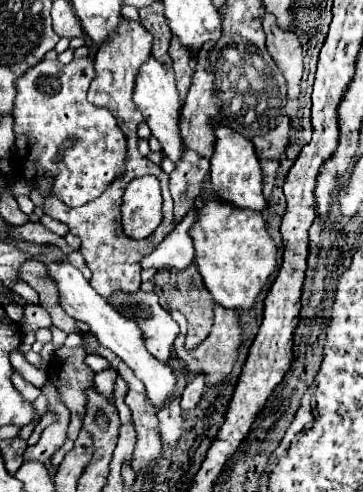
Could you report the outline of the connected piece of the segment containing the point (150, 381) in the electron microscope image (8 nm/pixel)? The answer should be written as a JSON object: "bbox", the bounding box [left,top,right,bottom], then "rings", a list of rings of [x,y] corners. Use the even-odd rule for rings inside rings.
{"bbox":[47,246,177,410],"rings":[[[51,246],[51,254],[47,256],[49,260],[49,272],[59,288],[59,298],[61,298],[61,306],[63,310],[75,318],[75,320],[83,320],[89,326],[89,332],[97,338],[97,342],[105,348],[109,348],[111,352],[115,352],[133,372],[135,376],[145,384],[147,390],[147,402],[159,410],[169,396],[173,394],[175,386],[177,386],[177,376],[173,372],[173,368],[165,362],[159,362],[155,356],[149,354],[145,342],[143,342],[143,334],[139,334],[139,324],[131,322],[131,318],[125,318],[123,314],[119,314],[119,310],[115,310],[115,306],[111,306],[103,296],[99,296],[89,282],[83,278],[81,270],[73,268],[71,264],[61,264],[59,260],[63,258],[63,252],[57,250],[55,246]]]}

